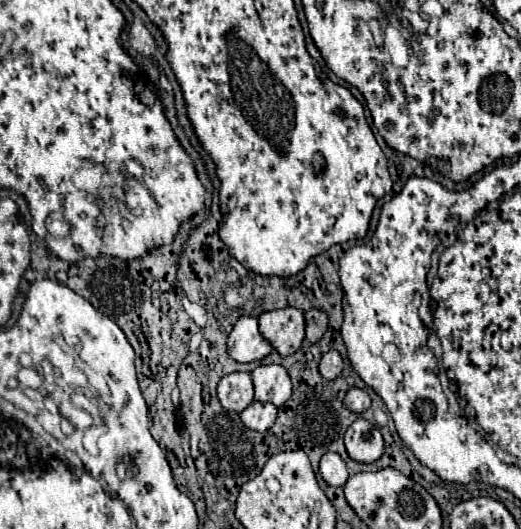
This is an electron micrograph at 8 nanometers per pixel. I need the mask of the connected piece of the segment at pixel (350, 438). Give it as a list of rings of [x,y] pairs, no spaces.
[[[357,417],[345,433],[345,447],[351,459],[361,463],[377,461],[385,451],[385,441],[377,425],[363,417]]]

